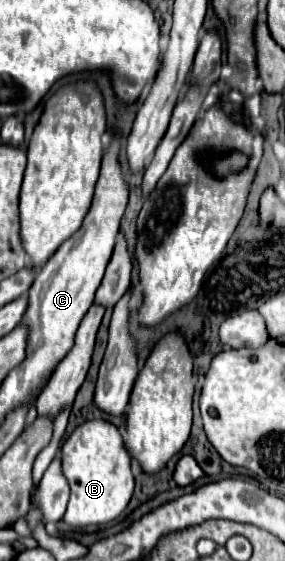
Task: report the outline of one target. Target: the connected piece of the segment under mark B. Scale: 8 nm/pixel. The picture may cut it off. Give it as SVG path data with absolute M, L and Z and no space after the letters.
M90 420L78 426L62 446L62 474L70 484L70 502L64 514L68 526L102 526L116 520L128 506L134 492L134 472L124 452L116 426L104 420Z

